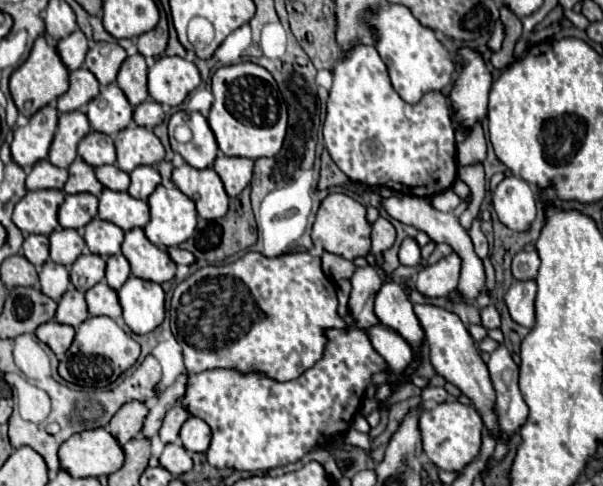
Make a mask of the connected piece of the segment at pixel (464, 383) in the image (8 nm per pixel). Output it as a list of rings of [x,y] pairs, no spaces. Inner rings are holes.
[[[427,303],[415,305],[415,315],[421,321],[421,327],[425,331],[425,339],[427,339],[427,345],[431,349],[431,363],[433,363],[435,371],[439,375],[443,375],[449,383],[457,385],[461,389],[461,393],[473,401],[473,405],[481,413],[485,425],[497,437],[497,415],[493,411],[493,405],[495,405],[493,385],[489,381],[487,365],[481,361],[481,355],[475,347],[475,341],[471,339],[467,327],[461,323],[461,319],[455,313],[451,313],[443,307],[427,305]]]

